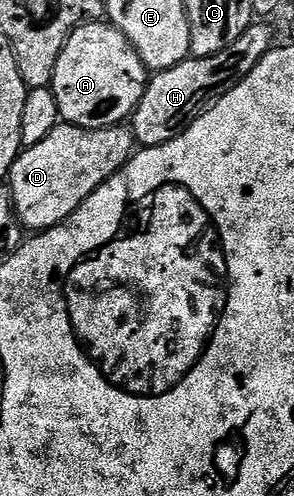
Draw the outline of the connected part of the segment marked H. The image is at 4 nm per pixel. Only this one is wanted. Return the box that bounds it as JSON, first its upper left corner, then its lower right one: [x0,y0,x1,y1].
[129,23,276,145]

